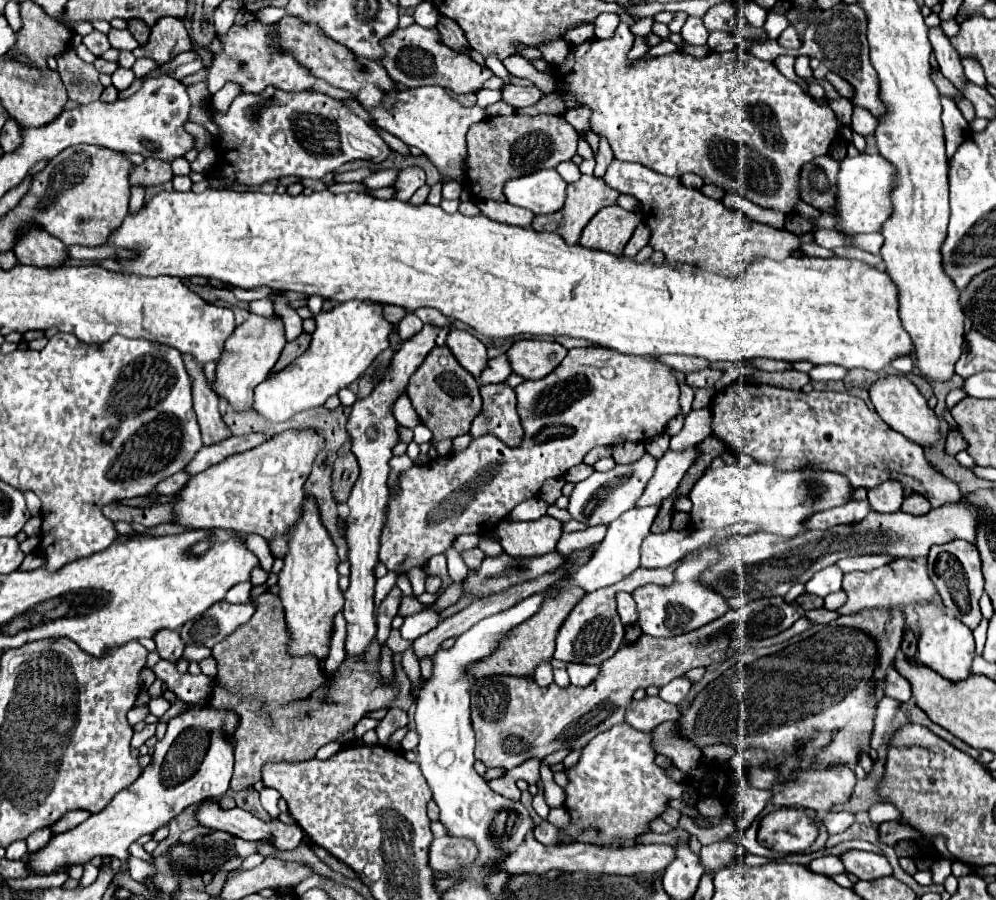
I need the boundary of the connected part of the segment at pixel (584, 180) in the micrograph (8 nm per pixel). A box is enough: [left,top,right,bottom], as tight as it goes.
[533,176,619,244]

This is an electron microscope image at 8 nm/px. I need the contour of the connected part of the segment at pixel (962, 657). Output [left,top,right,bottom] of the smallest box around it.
[915,604,975,682]

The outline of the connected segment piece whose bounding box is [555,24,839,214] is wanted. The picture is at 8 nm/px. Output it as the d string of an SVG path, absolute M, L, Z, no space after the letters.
M619 24L617 32L613 38L609 40L589 40L585 44L579 44L579 46L573 46L565 64L555 68L557 72L557 78L565 84L569 84L571 92L577 96L579 104L581 106L589 106L593 110L591 114L591 128L593 132L599 132L603 134L609 144L611 144L611 150L615 154L615 158L623 160L623 162L639 162L659 174L665 174L665 176L683 176L687 172L693 172L693 174L699 174L707 184L715 184L723 190L733 190L737 192L739 196L743 196L745 200L761 206L761 208L769 208L769 210L779 210L783 214L791 214L793 212L793 206L801 200L799 196L799 172L801 172L801 166L805 162L811 162L813 158L821 156L821 154L827 154L831 142L835 140L835 132L837 132L837 118L833 114L833 110L829 106L821 106L817 104L799 84L787 80L773 62L765 62L765 60L759 60L755 56L749 56L749 64L743 64L739 62L737 54L735 52L711 52L709 56L705 58L693 58L693 56L687 56L683 52L673 52L673 54L667 54L667 56L659 56L659 58L653 58L653 60L635 60L635 62L629 62L627 60L627 52L631 50L633 46L633 34L629 30L627 24Z

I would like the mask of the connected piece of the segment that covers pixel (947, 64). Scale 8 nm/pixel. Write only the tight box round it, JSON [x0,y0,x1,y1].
[929,26,967,92]

